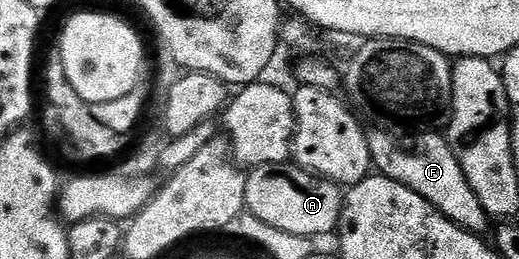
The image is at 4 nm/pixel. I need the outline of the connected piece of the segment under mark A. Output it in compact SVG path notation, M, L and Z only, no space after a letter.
M294 163L260 165L247 173L245 209L257 215L261 223L277 227L277 231L318 239L338 230L344 196L344 190L334 181L318 177L315 173L307 173Z

